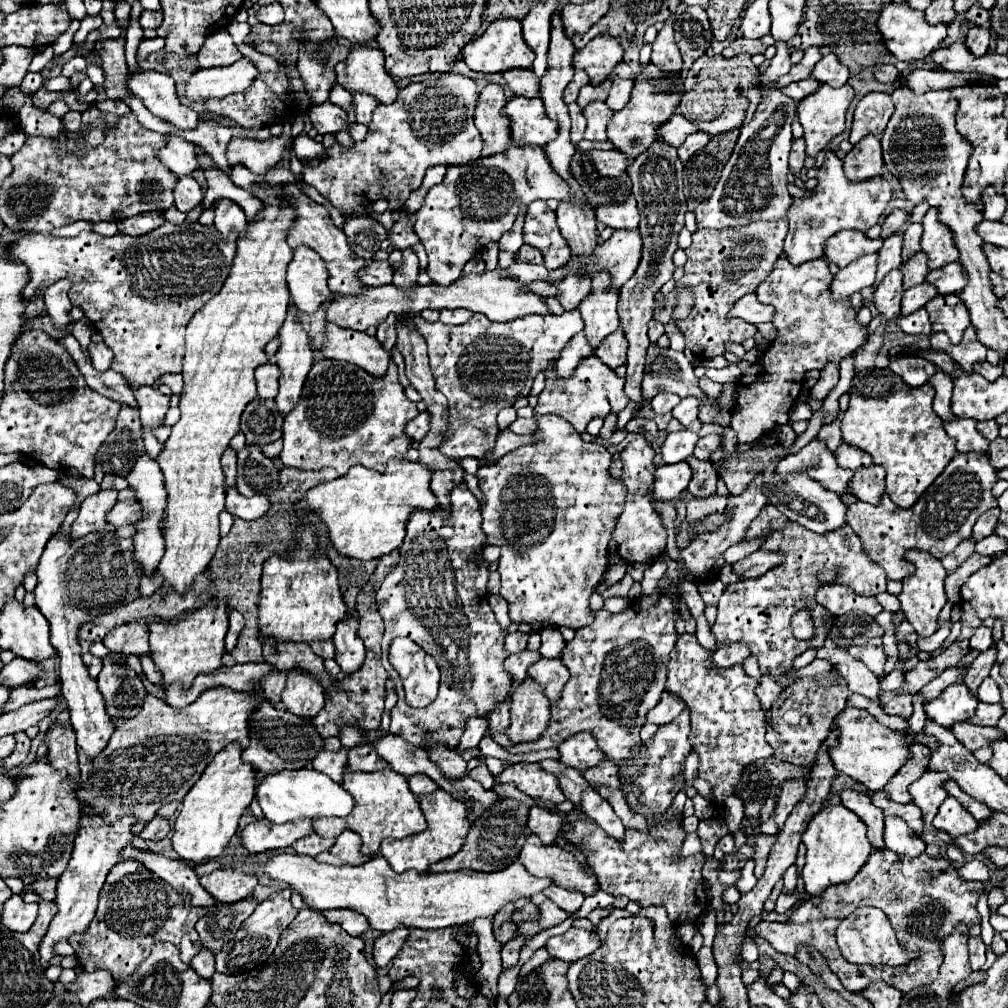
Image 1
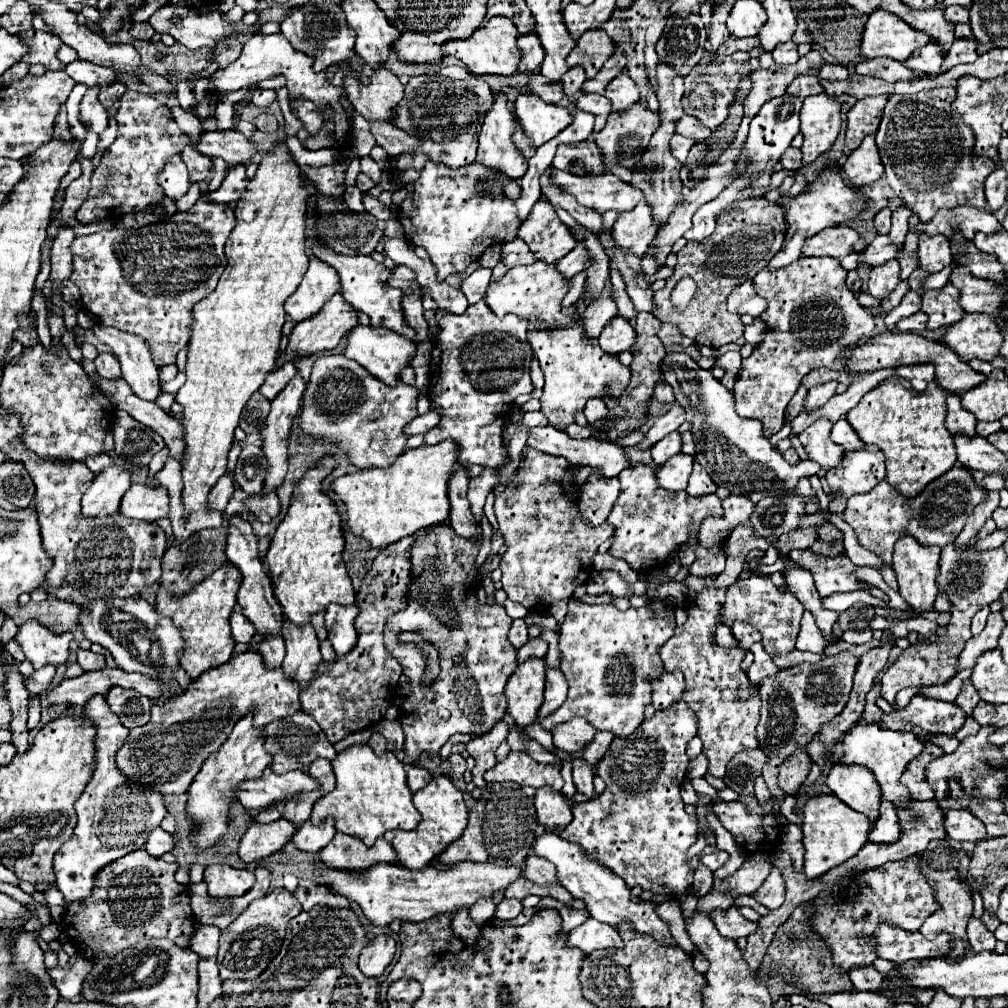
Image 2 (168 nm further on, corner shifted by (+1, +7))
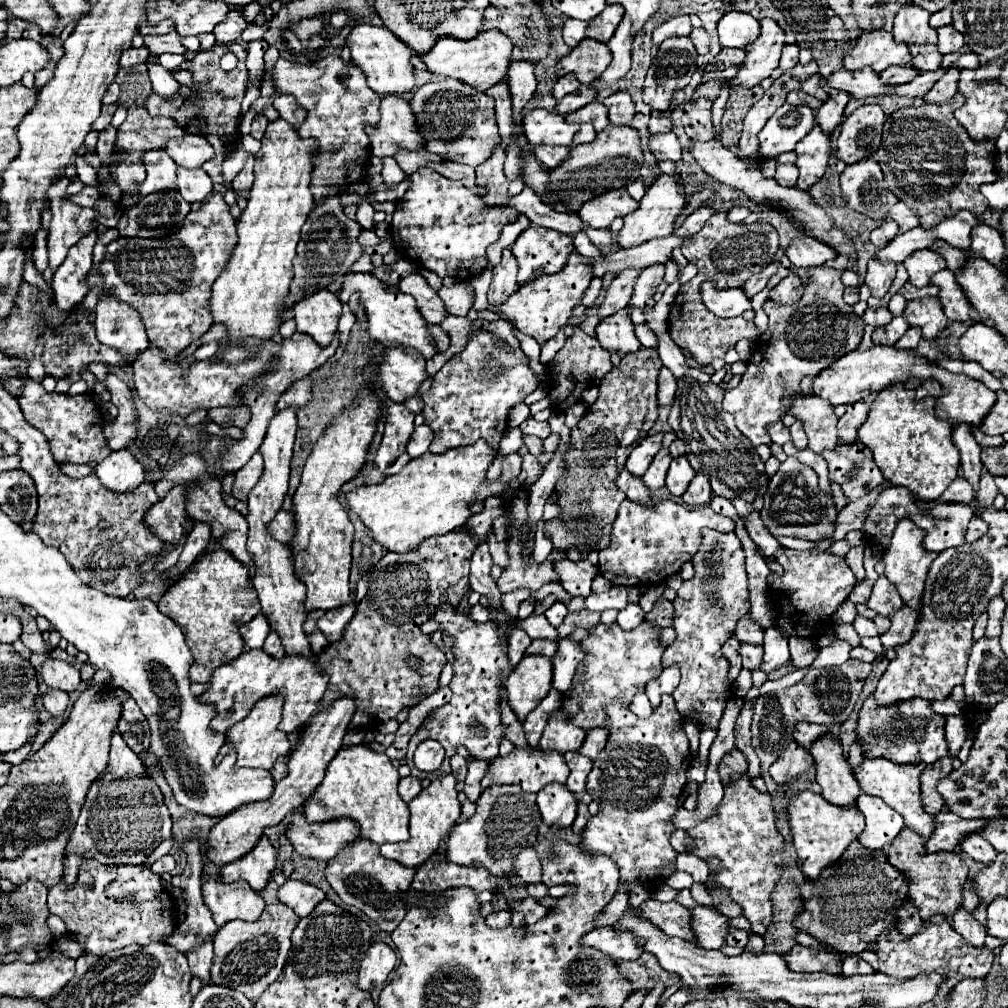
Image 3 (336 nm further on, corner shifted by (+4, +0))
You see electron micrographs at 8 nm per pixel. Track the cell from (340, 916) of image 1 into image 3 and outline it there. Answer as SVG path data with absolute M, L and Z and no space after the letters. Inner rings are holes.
M288 880L284 886L280 886L278 890L278 900L286 906L290 906L300 918L308 916L318 902L326 900L326 894L306 882L298 882L298 880Z

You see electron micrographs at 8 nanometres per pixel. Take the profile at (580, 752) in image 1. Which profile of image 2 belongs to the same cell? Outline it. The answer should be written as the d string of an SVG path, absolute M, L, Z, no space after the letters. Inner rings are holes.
M583 719L567 721L563 725L557 725L551 731L553 745L561 751L571 753L571 755L579 755L581 749L585 749L585 745L593 739L595 733L597 733L597 729L593 729L593 725L589 725Z

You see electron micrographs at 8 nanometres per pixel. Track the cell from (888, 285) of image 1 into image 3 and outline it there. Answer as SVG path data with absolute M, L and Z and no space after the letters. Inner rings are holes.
M870 260L866 276L864 276L864 284L870 288L872 296L884 298L890 290L890 284L892 284L894 276L896 276L896 264L894 262Z

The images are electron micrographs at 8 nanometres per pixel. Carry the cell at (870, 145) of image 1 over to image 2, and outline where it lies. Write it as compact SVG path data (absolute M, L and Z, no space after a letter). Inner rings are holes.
M865 137L863 145L857 147L841 167L851 179L851 185L867 187L873 185L883 175L883 165L879 159L879 151L875 145L875 137Z

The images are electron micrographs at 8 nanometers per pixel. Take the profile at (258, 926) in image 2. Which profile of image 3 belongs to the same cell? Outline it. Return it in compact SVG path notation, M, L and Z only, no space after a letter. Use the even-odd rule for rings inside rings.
M278 902L266 906L256 922L232 920L230 924L224 924L214 936L214 964L210 970L212 982L234 988L254 1002L282 972L290 950L290 936L298 920L300 918L292 908Z

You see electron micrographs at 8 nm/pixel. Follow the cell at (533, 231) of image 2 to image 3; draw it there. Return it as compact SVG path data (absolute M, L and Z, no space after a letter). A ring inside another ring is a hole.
M530 226L512 246L512 254L520 268L518 284L524 284L538 274L554 274L562 270L572 250L572 236L542 226Z

